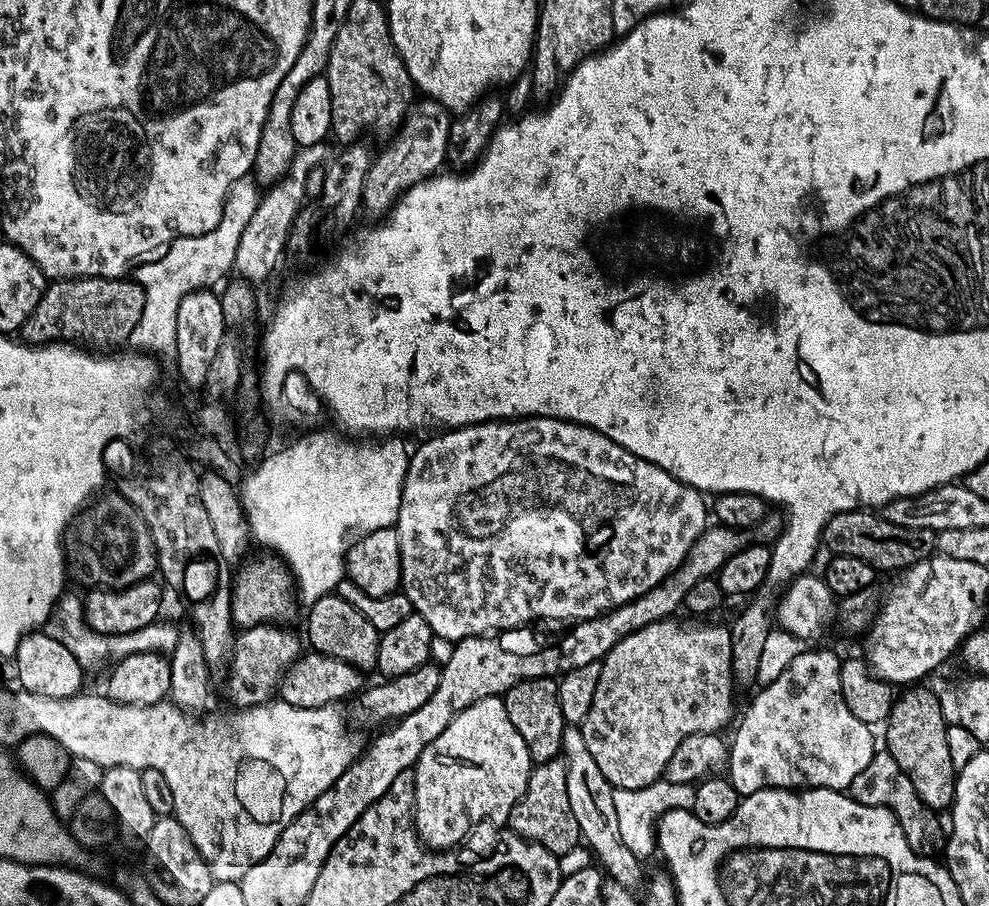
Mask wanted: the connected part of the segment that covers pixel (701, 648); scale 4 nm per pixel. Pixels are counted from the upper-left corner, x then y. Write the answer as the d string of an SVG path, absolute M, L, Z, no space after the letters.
M669 618L659 620L650 626L642 626L634 634L626 634L618 646L614 646L604 659L600 661L600 673L598 674L598 686L594 690L594 702L590 702L590 714L586 714L583 724L579 725L579 730L586 738L586 746L594 758L594 763L598 765L598 770L602 770L602 775L606 782L610 782L615 788L622 790L639 790L642 787L650 786L656 780L663 777L664 771L668 764L674 761L674 752L686 737L692 734L710 734L711 732L720 734L728 723L731 725L732 720L732 703L735 702L736 696L732 691L738 688L738 681L732 674L732 634L727 627L720 624L708 624L712 622L692 622L696 624L684 625L680 618Z

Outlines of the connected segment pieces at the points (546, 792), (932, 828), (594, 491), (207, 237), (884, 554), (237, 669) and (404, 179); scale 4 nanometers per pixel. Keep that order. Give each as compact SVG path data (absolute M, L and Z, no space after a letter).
M564 759L547 760L533 767L526 790L522 798L509 814L506 824L522 838L538 842L538 846L546 846L555 856L567 857L567 852L581 843L580 827L574 818L574 810L570 810L570 794L566 794L566 770Z
M887 750L874 752L870 762L858 774L858 778L850 782L846 792L866 806L882 806L890 810L894 818L898 818L902 826L902 834L906 834L906 842L910 842L910 846L918 855L935 857L943 849L946 839L941 827L938 826L937 813L918 796L913 783Z
M521 416L519 420L488 420L485 424L468 424L464 428L454 428L441 431L441 436L432 436L420 449L413 451L408 458L408 469L406 478L402 486L402 506L398 510L398 518L394 525L398 534L398 550L402 550L402 578L400 579L400 588L410 598L412 611L417 616L426 618L433 636L441 636L447 640L465 640L471 636L486 636L489 634L499 634L505 632L508 628L523 628L531 625L531 620L568 620L567 622L579 622L589 620L595 616L603 616L604 613L612 611L613 608L623 604L631 604L642 594L654 590L665 578L672 575L680 563L688 556L688 551L694 546L694 542L704 532L710 524L710 504L706 499L705 493L699 492L697 488L686 486L678 478L674 478L666 470L630 454L618 442L606 438L606 434L598 434L592 428L587 428L581 424L572 424L569 420L560 420L559 418L550 418L549 416Z
M251 175L238 178L238 182L230 186L230 194L224 200L222 218L218 226L214 226L214 230L201 236L183 236L180 240L174 240L167 245L166 250L155 258L145 259L135 269L137 272L134 273L134 279L145 291L145 310L130 339L133 349L156 358L175 357L178 306L182 306L182 298L200 288L216 286L212 284L218 283L227 272L233 271L232 263L238 254L238 242L241 241L242 232L249 225L250 218L254 218L254 210L258 210L261 195L261 185Z
M872 510L843 512L826 522L822 537L823 547L829 548L832 556L859 558L866 562L877 573L899 573L911 564L927 560L930 555L930 532L926 529L907 529L906 526L894 525L884 520L880 514Z
M259 624L254 628L243 629L237 635L226 677L228 696L236 708L267 704L277 695L286 670L302 655L300 640L290 629L278 624Z
M420 98L413 103L399 128L395 129L391 137L393 140L380 153L375 153L362 188L361 205L364 212L366 210L376 218L383 217L392 211L392 205L403 192L410 190L410 186L437 175L445 167L452 121L448 109L436 100Z

